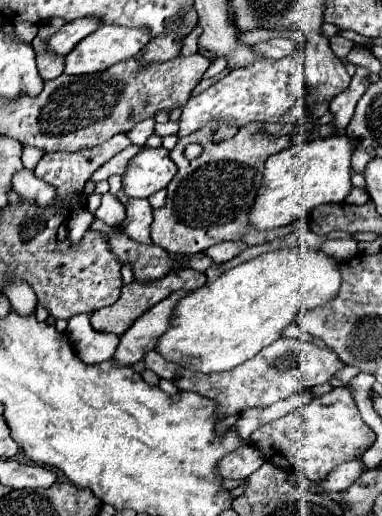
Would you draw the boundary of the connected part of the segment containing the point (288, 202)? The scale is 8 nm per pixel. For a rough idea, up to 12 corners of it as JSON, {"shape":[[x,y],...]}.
{"shape":[[328,135],[266,159],[248,223],[284,227],[350,193],[354,143]]}

